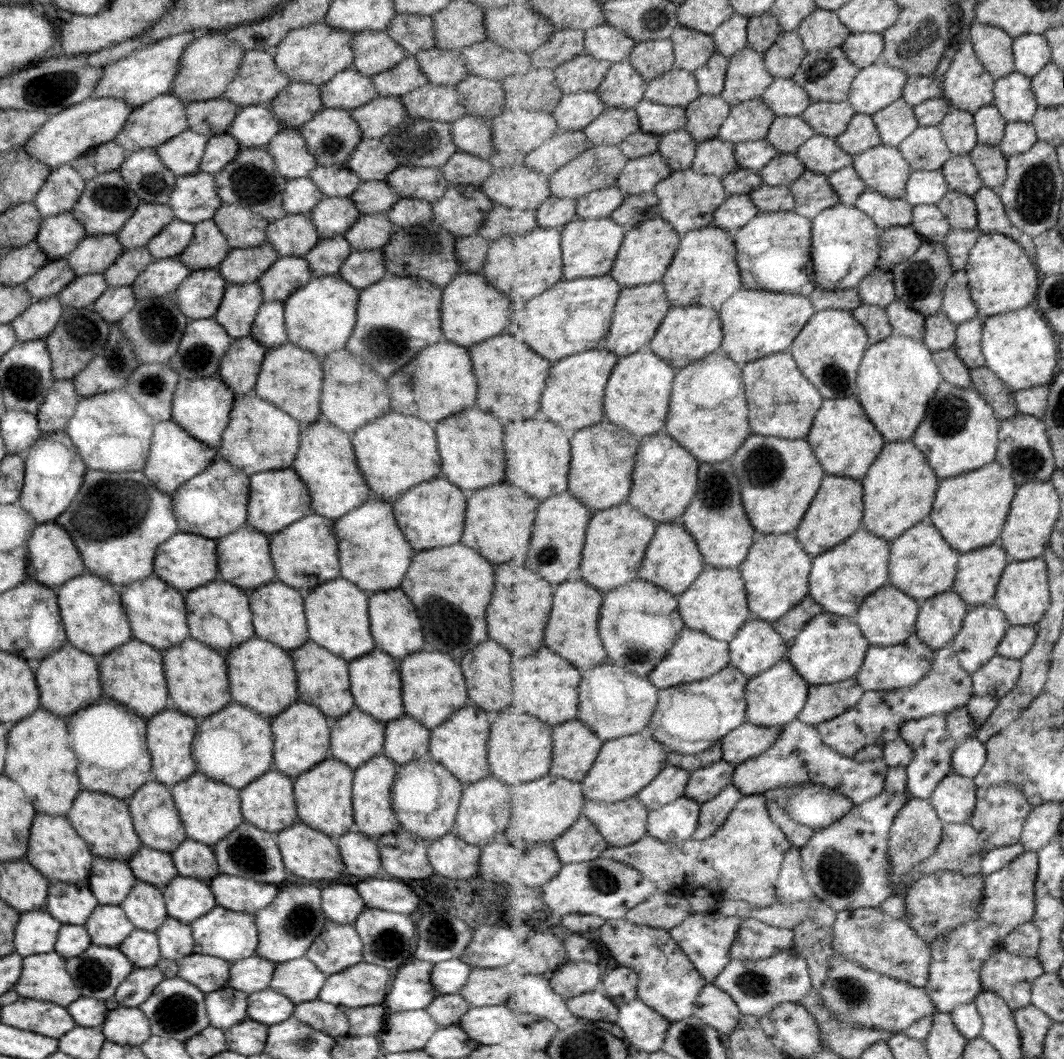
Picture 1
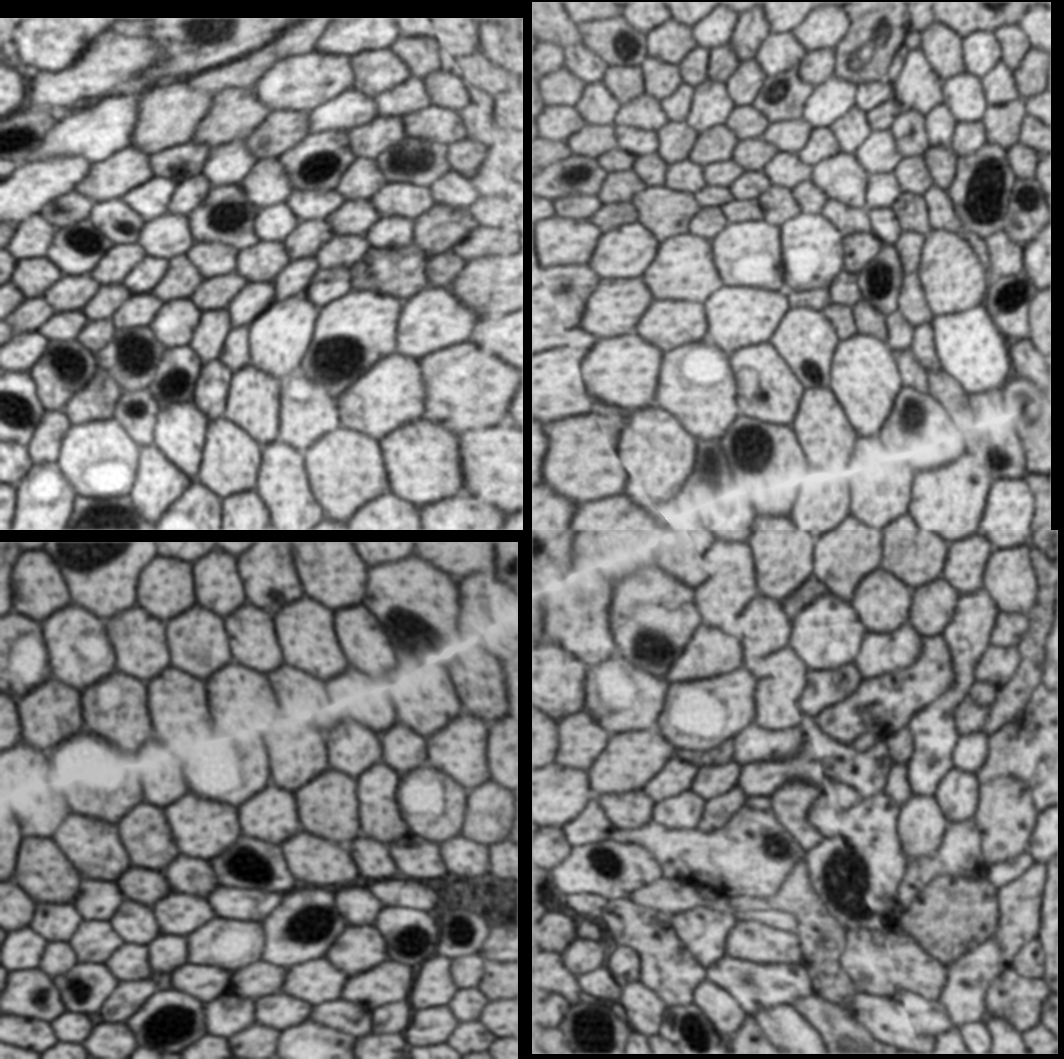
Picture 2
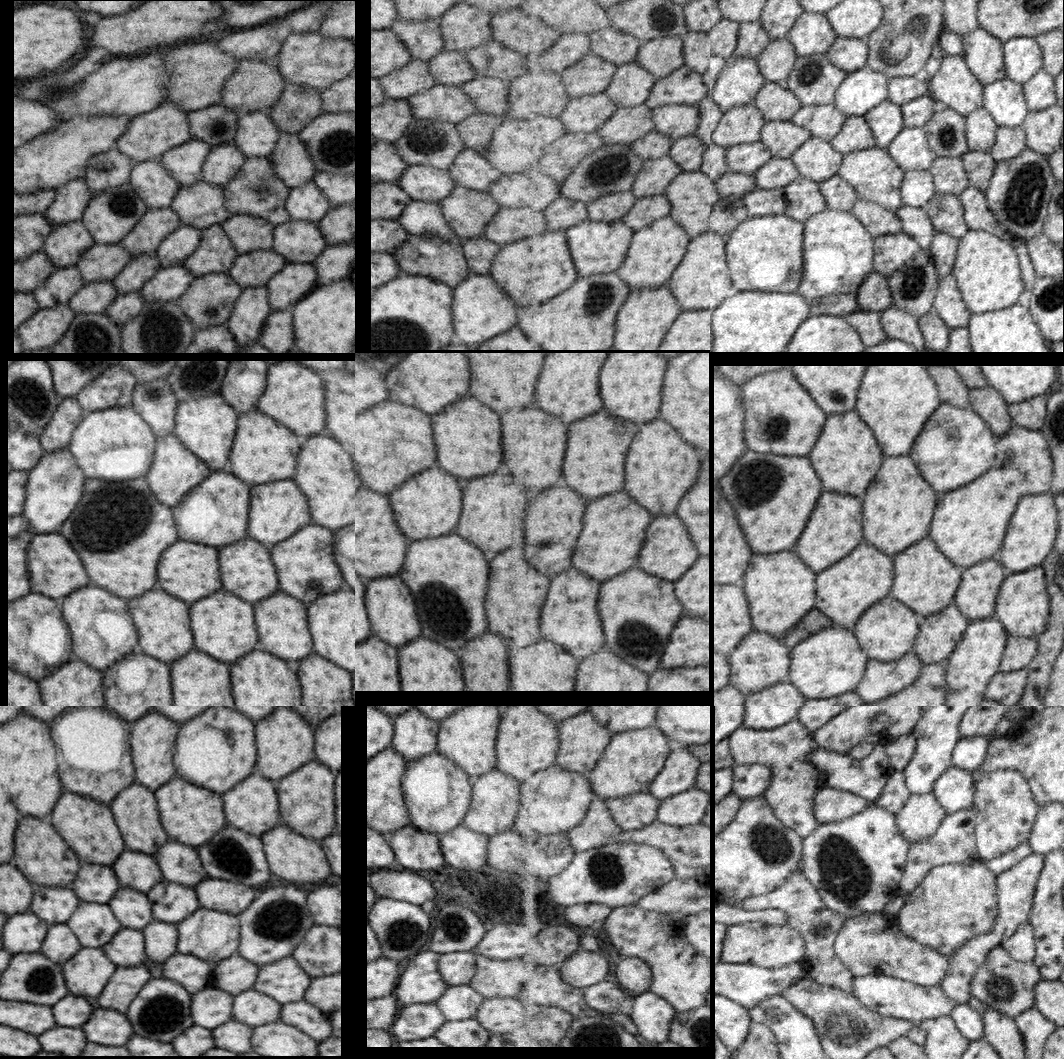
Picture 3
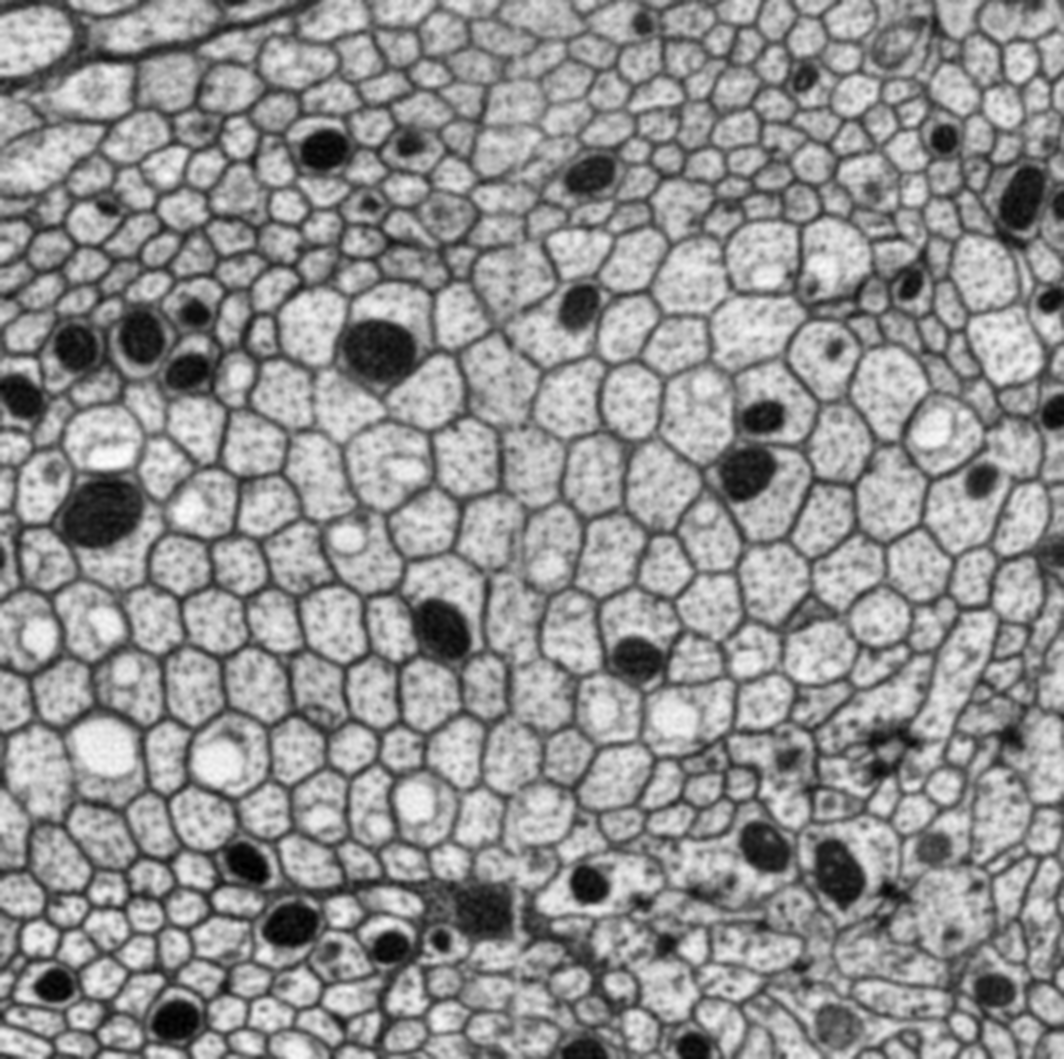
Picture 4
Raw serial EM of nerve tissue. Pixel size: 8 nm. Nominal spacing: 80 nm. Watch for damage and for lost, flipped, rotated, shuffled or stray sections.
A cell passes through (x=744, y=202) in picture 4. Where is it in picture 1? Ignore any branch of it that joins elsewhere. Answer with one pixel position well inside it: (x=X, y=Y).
(x=768, y=199)

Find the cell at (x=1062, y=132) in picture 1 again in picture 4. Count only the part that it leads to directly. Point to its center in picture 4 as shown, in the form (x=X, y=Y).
(x=1042, y=132)

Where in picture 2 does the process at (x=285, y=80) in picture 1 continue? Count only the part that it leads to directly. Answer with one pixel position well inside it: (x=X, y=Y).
(x=231, y=119)

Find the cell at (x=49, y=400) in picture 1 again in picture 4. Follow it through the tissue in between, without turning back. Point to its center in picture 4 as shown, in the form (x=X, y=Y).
(x=47, y=433)

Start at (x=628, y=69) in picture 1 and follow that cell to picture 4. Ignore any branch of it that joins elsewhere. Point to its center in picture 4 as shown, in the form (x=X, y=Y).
(x=610, y=91)

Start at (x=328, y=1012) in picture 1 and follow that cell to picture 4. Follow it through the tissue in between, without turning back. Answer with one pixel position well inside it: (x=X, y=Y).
(x=324, y=1026)

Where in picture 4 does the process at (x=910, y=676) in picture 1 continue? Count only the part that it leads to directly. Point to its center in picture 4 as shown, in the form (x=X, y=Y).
(x=874, y=667)

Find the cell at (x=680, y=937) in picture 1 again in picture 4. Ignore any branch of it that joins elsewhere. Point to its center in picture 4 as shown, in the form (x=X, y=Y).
(x=694, y=946)

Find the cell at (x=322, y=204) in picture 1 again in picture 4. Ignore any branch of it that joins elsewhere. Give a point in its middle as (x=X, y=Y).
(x=323, y=228)

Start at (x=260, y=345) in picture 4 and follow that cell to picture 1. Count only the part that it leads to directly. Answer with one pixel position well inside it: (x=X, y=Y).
(x=268, y=329)

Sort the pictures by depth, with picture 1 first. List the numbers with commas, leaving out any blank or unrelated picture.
1, 2, 3, 4

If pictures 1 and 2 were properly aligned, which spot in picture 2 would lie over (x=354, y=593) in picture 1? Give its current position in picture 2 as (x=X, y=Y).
(x=320, y=609)

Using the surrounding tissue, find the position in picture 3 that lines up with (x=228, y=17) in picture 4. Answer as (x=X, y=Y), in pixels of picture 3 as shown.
(x=242, y=17)

